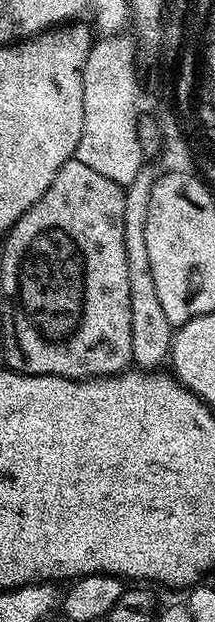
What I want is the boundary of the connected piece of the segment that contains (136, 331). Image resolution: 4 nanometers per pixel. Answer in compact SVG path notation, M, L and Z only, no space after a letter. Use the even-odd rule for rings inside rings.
M145 164L137 176L125 187L125 260L129 263L129 324L133 327L133 352L131 361L140 370L158 371L162 362L168 361L171 352L173 327L169 316L161 309L161 299L153 284L153 267L149 265L149 252L145 248L145 216L149 212L149 196L157 170Z

